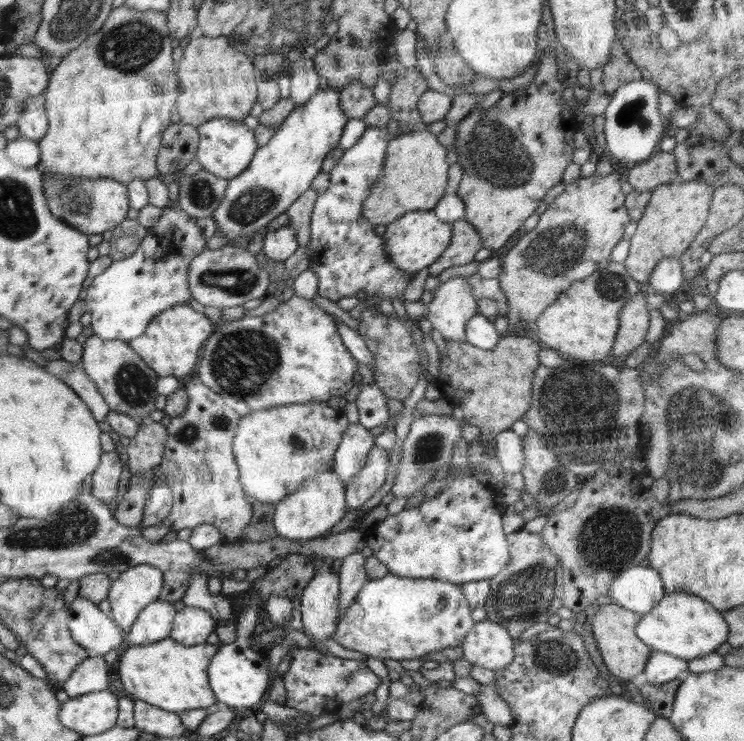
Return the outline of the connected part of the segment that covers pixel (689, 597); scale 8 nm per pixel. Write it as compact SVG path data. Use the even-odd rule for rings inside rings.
M687 592L666 593L650 612L642 615L635 626L636 636L652 650L668 653L687 661L716 649L728 638L728 623L723 613L707 600Z

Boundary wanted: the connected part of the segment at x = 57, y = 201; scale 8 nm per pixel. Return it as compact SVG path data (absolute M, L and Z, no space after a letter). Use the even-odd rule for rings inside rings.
M42 166L37 167L40 168L42 173L43 189L47 199L47 207L51 209L51 213L56 218L66 221L72 228L77 228L80 232L88 233L88 235L97 235L106 232L106 230L112 230L127 218L126 213L130 206L126 184L118 182L113 178L83 179L80 177L53 175L52 173L44 171Z

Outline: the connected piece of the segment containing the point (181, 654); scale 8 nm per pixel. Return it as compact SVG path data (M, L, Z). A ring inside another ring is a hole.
M172 637L145 645L130 645L119 658L115 668L124 690L166 711L207 708L217 703L208 682L208 665L219 649L218 645L204 643L188 646Z

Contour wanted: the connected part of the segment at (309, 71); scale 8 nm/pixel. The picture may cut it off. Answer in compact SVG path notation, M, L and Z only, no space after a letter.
M302 58L292 64L292 74L289 74L289 97L292 98L296 107L307 103L310 97L316 94L319 90L320 77L310 59Z

